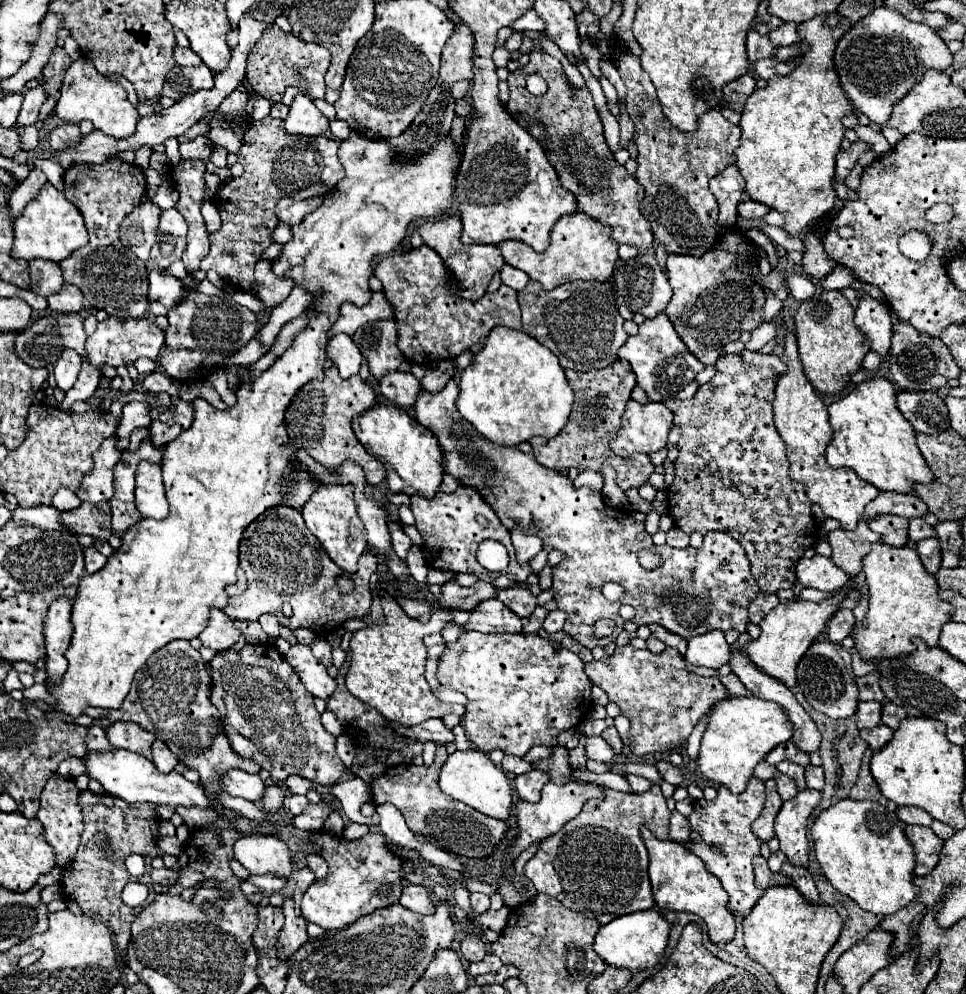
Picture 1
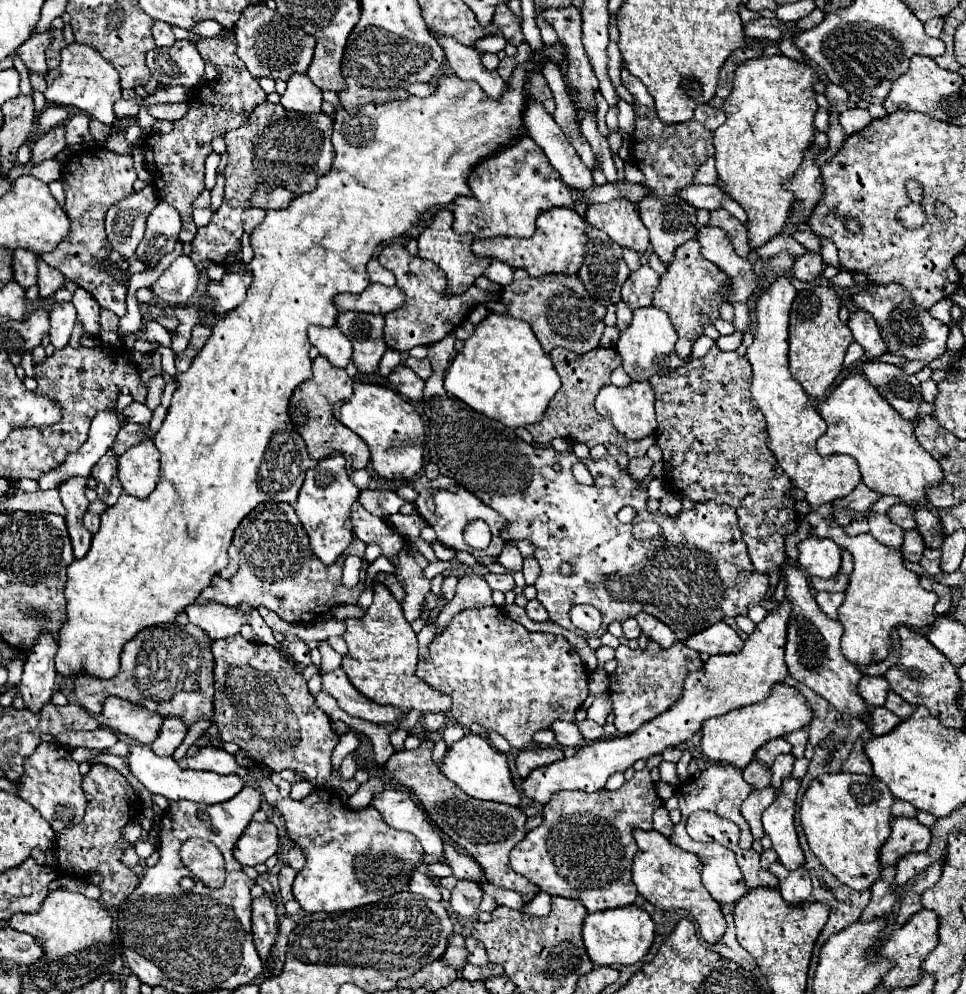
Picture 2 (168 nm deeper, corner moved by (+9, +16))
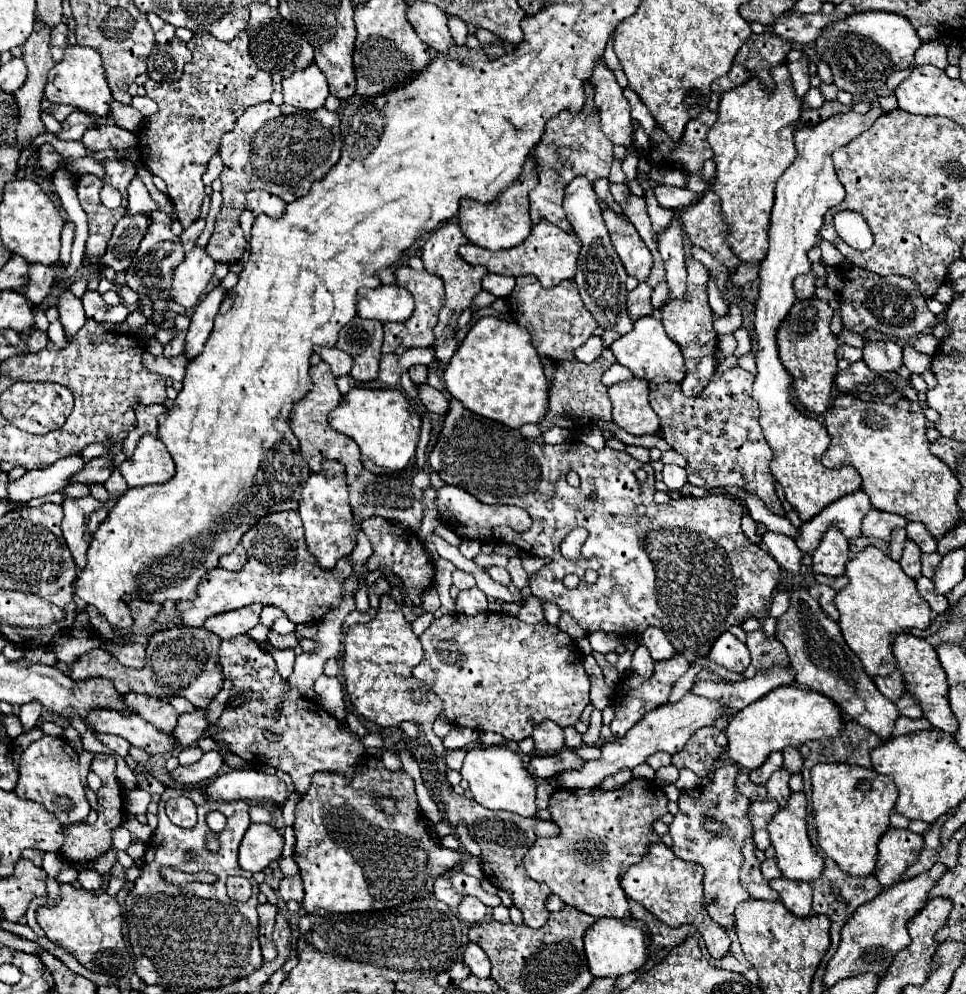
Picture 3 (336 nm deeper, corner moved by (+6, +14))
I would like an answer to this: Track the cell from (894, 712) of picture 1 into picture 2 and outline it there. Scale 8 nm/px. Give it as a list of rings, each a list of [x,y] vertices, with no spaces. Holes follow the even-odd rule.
[[[890,690],[890,694],[888,694],[888,700],[886,700],[886,704],[884,704],[890,712],[894,712],[894,714],[898,714],[900,718],[908,718],[908,716],[912,716],[912,712],[914,712],[914,706],[910,706],[908,708],[908,702],[904,702],[896,692],[892,692]]]

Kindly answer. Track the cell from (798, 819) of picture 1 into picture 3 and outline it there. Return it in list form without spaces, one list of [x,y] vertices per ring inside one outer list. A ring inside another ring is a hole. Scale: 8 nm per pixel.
[[[791,792],[791,798],[787,800],[787,806],[781,808],[769,822],[767,830],[769,830],[769,838],[771,844],[777,852],[777,864],[779,870],[785,878],[791,880],[805,880],[805,882],[813,882],[819,878],[819,874],[823,872],[823,858],[813,850],[809,836],[807,836],[807,798],[803,792]]]

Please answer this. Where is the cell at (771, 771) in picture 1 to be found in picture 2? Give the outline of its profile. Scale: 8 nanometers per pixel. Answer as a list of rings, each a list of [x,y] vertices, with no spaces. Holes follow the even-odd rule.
[[[752,760],[752,764],[748,764],[748,768],[744,768],[742,776],[744,776],[744,780],[748,780],[748,784],[752,788],[766,788],[768,780],[770,780],[770,768],[760,764],[758,760]]]

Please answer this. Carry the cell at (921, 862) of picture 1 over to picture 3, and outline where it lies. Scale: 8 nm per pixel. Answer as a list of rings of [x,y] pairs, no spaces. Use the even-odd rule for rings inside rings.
[[[889,828],[879,840],[875,878],[881,886],[891,886],[901,878],[905,868],[913,864],[923,846],[923,836],[909,828]]]

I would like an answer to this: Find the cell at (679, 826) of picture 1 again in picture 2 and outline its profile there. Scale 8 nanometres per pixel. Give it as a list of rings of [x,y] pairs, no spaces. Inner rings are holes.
[[[664,806],[654,812],[654,830],[658,830],[666,838],[672,834],[672,822],[670,822],[668,810]]]

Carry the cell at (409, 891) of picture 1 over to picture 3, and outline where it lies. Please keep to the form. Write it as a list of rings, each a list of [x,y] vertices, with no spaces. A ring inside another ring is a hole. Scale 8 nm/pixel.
[[[439,876],[439,878],[435,880],[435,884],[433,884],[433,898],[445,902],[449,908],[457,908],[457,904],[461,902],[463,896],[457,894],[457,892],[451,888],[449,880],[445,880],[445,878]]]

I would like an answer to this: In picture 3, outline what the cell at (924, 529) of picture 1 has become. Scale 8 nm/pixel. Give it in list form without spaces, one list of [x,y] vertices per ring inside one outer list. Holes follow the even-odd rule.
[[[871,510],[867,512],[867,516],[863,518],[863,534],[865,536],[877,536],[883,540],[891,538],[891,530],[893,528],[905,528],[909,520],[891,514],[891,512],[879,512],[879,510]]]

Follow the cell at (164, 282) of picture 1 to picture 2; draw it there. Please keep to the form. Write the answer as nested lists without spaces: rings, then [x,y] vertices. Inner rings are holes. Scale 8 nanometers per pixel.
[[[182,254],[170,264],[170,268],[158,278],[158,282],[150,290],[166,306],[184,306],[196,292],[198,278],[200,270],[188,256]]]

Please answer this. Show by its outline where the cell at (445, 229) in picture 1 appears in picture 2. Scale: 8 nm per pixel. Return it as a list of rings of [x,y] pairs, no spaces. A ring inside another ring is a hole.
[[[440,210],[432,224],[420,234],[418,238],[418,256],[420,258],[426,258],[426,260],[432,260],[436,262],[444,272],[446,272],[446,278],[448,278],[448,286],[444,290],[444,296],[454,296],[454,294],[462,294],[464,290],[468,290],[474,280],[478,276],[484,274],[486,266],[490,264],[488,258],[476,258],[470,250],[470,244],[472,244],[472,234],[456,234],[452,230],[452,212],[450,210]]]

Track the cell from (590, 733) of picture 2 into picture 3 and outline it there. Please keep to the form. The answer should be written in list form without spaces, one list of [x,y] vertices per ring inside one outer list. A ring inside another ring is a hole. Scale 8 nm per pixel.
[[[565,728],[565,744],[567,748],[579,748],[583,746],[583,736],[575,728]]]

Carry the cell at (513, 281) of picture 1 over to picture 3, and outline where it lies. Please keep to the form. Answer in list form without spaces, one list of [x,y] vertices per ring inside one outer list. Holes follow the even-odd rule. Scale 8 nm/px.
[[[485,274],[483,278],[483,290],[489,290],[491,294],[495,294],[497,298],[507,298],[511,294],[515,286],[515,278],[513,276],[499,276],[499,274]]]

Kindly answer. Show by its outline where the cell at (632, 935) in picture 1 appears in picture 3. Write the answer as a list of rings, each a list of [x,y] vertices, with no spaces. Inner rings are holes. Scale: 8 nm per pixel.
[[[599,918],[585,932],[585,954],[593,976],[617,978],[639,970],[647,960],[647,928],[645,922],[635,918]]]

